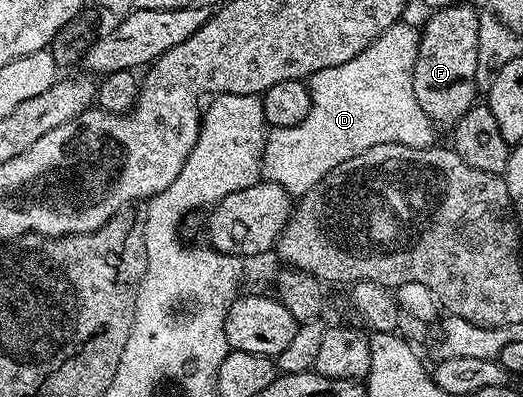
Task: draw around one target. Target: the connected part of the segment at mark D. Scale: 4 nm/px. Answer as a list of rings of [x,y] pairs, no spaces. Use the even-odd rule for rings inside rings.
[[[400,20],[395,26],[385,30],[368,48],[364,48],[364,52],[360,52],[360,56],[352,56],[352,60],[348,60],[344,64],[336,64],[332,68],[324,68],[320,72],[310,75],[308,85],[312,108],[308,112],[308,116],[304,116],[304,120],[300,120],[300,124],[296,124],[292,128],[271,129],[267,133],[264,152],[262,153],[262,173],[265,181],[280,184],[280,188],[284,188],[292,196],[301,196],[307,194],[316,183],[322,181],[324,176],[328,176],[328,172],[332,172],[340,164],[344,164],[344,160],[348,160],[376,144],[408,144],[408,148],[424,148],[425,146],[435,145],[434,130],[436,131],[436,123],[424,112],[424,108],[420,108],[420,104],[416,100],[416,92],[412,88],[412,74],[418,55],[419,37],[420,30],[417,25],[415,27],[409,26],[406,20]]]

